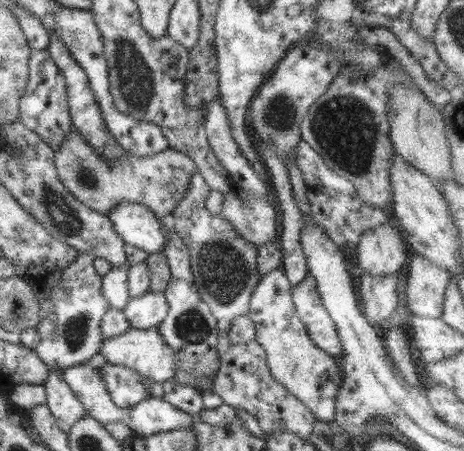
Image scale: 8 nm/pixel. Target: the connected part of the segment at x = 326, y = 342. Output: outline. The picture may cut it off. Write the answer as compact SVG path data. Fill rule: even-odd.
M310 271L298 285L292 286L291 296L297 317L305 325L311 341L331 357L343 356L337 327L323 307L316 280L310 275Z

